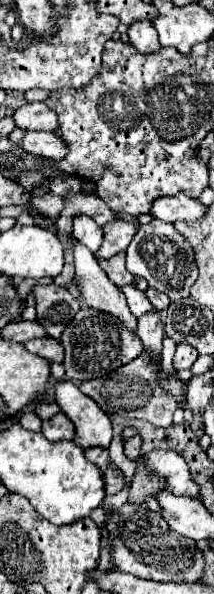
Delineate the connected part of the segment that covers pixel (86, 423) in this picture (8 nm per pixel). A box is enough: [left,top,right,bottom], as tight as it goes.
[55,381,113,449]

